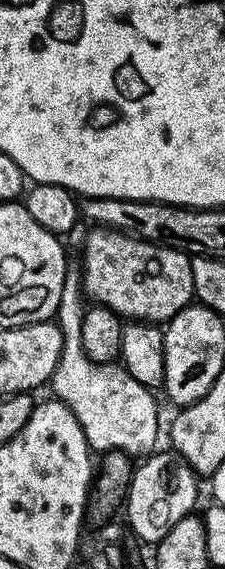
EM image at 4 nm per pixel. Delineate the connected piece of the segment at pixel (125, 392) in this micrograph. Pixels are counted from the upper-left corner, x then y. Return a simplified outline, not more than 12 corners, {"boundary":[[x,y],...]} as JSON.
{"boundary":[[65,267],[49,379],[97,454],[156,449],[156,396],[81,344],[81,267]]}

